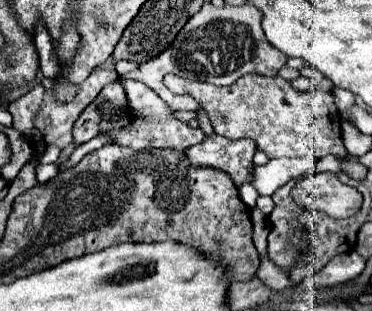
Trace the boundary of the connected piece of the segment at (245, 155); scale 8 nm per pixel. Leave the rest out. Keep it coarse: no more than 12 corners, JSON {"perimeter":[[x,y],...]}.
{"perimeter":[[207,135],[185,153],[235,185],[253,181],[251,139]]}

